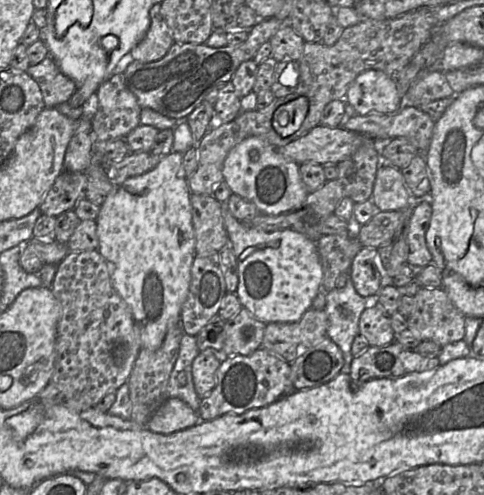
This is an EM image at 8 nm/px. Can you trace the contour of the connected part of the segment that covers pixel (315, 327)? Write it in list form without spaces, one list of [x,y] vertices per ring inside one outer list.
[[[310,308],[298,322],[266,324],[260,349],[269,350],[292,363],[316,343],[328,337],[328,315]]]

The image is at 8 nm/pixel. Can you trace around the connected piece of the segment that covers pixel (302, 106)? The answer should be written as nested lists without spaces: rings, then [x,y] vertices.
[[[300,96],[279,106],[272,118],[272,126],[281,137],[289,137],[302,125],[309,110],[307,97]]]

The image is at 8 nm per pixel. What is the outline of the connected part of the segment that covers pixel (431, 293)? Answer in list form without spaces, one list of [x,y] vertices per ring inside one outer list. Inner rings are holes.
[[[421,288],[414,296],[415,308],[407,318],[408,329],[420,341],[431,340],[442,346],[464,339],[466,316],[441,288]]]

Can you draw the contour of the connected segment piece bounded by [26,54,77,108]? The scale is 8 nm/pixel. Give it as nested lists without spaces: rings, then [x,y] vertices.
[[[49,54],[40,63],[29,66],[26,72],[38,83],[45,107],[68,102],[77,89],[74,81],[61,72]]]

